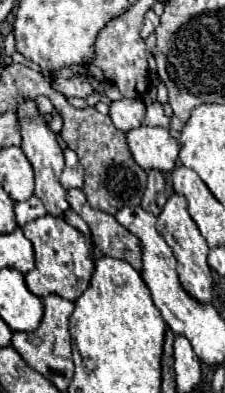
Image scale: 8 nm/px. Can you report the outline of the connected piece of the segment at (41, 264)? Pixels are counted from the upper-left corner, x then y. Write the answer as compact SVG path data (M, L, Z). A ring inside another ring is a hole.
M50 214L28 222L26 226L22 226L22 230L24 236L32 242L36 258L36 268L24 276L28 290L40 298L48 294L58 294L74 302L86 290L90 276L94 272L92 246L86 240L86 236L80 234L76 228L72 228L66 220Z

